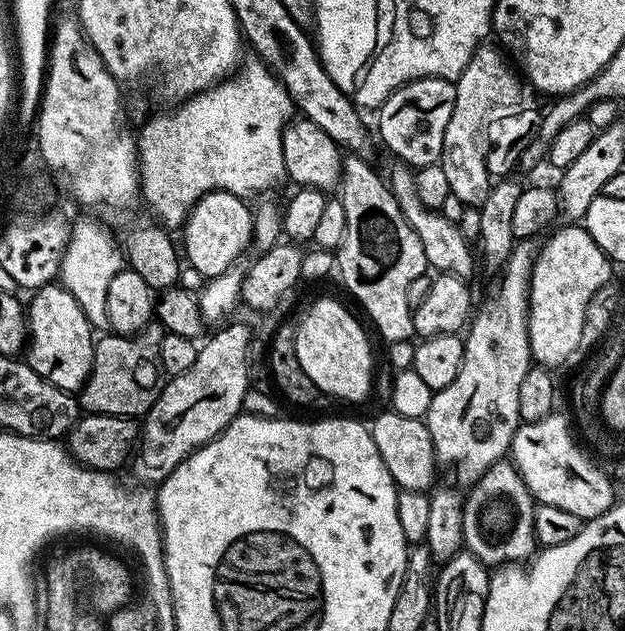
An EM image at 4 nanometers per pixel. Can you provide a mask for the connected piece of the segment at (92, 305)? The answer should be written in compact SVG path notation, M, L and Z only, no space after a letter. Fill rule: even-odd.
M89 220L73 222L70 241L67 243L62 257L60 284L63 289L73 295L76 303L80 303L91 326L95 330L102 331L108 326L108 315L106 314L108 283L112 283L112 279L124 268L124 253L115 234L109 228L104 227L101 220Z

